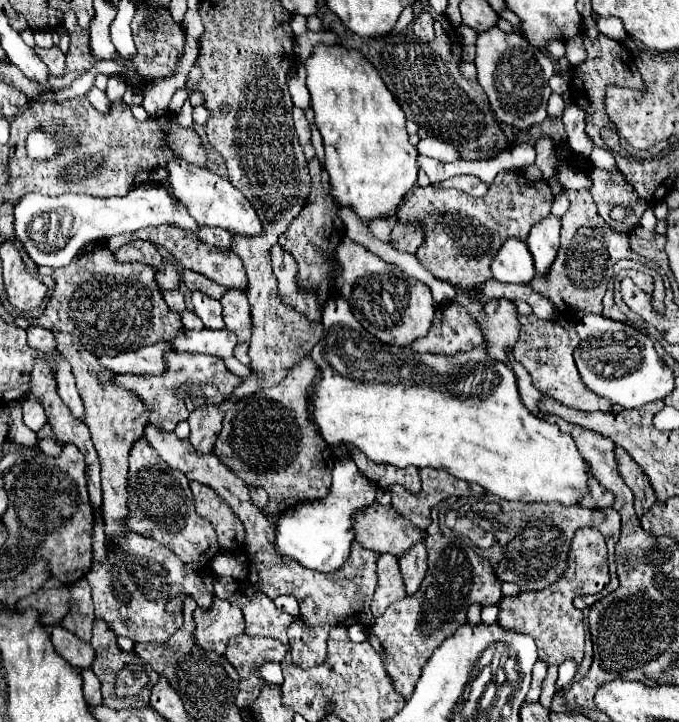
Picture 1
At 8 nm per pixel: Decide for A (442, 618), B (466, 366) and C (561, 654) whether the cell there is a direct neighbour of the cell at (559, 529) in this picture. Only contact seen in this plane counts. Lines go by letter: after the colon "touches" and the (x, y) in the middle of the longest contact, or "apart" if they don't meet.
A: touches (491, 565)
B: touches (538, 501)
C: touches (565, 567)

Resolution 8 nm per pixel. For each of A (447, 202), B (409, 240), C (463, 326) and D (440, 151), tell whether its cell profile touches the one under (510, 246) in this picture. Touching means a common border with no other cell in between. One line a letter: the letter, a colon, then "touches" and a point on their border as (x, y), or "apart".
A: touches (500, 248)
B: apart
C: apart
D: apart

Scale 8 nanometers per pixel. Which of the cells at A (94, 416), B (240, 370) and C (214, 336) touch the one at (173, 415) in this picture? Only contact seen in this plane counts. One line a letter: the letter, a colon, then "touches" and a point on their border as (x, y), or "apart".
A: touches (136, 394)
B: touches (231, 371)
C: touches (200, 352)

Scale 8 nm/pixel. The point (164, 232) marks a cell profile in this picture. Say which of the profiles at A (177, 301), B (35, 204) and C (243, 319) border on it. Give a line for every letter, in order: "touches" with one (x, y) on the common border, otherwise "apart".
A: apart
B: touches (146, 227)
C: touches (236, 288)

